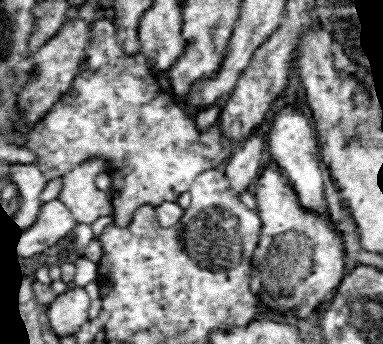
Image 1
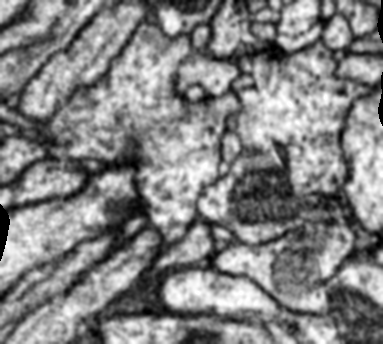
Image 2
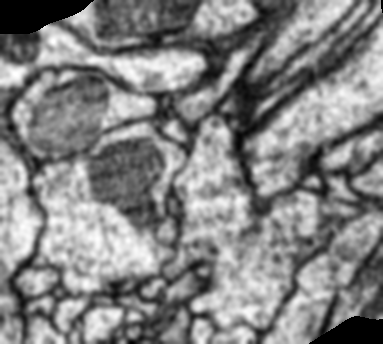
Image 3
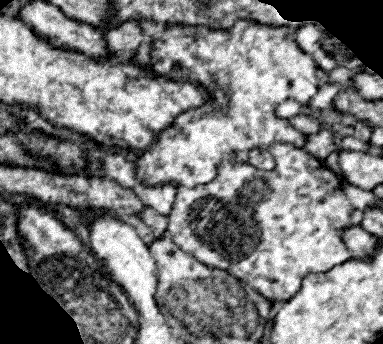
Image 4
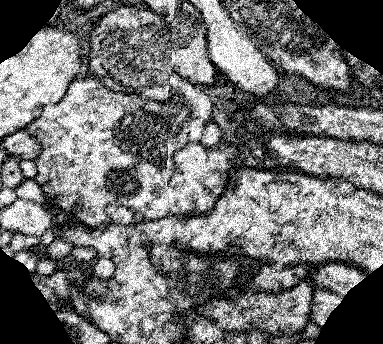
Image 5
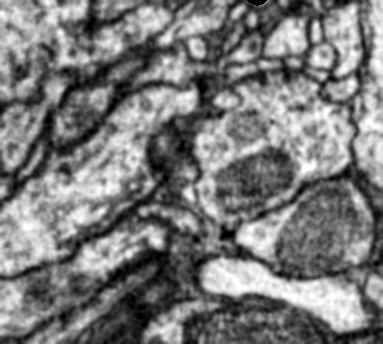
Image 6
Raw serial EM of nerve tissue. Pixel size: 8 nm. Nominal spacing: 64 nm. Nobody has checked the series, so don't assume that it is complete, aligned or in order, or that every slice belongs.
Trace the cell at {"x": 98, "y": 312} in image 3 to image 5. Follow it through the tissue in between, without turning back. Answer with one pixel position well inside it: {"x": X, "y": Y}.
{"x": 21, "y": 215}

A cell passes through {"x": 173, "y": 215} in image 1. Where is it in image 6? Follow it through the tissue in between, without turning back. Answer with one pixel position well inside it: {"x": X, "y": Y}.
{"x": 225, "y": 100}

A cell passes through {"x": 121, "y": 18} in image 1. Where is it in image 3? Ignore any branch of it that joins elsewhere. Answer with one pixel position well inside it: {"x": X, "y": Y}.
{"x": 381, "y": 179}

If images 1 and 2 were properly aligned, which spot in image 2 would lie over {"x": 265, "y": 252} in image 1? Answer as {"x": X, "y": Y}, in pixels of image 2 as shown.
{"x": 289, "y": 246}

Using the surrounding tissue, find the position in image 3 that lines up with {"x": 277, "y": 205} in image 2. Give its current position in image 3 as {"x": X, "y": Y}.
{"x": 110, "y": 163}

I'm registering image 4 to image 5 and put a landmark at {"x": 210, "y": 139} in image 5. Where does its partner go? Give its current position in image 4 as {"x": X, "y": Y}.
{"x": 171, "y": 186}

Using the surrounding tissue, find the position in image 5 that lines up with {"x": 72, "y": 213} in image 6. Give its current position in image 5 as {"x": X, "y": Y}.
{"x": 307, "y": 208}

